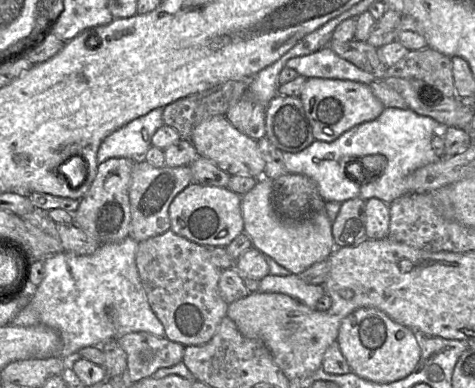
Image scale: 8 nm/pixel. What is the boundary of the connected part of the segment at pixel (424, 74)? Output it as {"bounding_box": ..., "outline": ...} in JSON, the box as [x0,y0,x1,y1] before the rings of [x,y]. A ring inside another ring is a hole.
{"bounding_box":[383,47,456,98],"outline":[[[430,47],[409,51],[399,62],[386,69],[383,77],[421,80],[447,98],[456,95],[451,58]]]}

